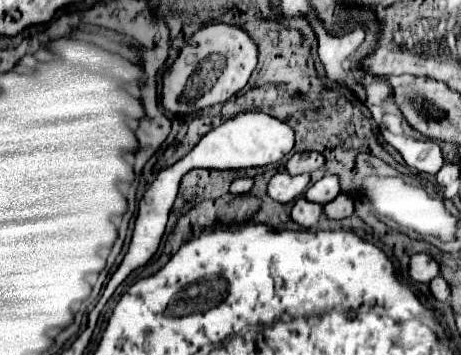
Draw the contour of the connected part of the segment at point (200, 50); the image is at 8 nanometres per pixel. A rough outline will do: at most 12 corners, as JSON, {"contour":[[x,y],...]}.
{"contour":[[213,23],[181,49],[163,105],[229,101],[259,61],[239,27]]}

